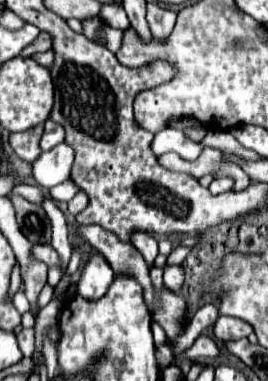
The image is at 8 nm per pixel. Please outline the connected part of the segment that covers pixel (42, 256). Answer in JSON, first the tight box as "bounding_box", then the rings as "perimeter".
{"bounding_box":[31,245,59,267],"perimeter":[[[33,245],[31,255],[33,255],[33,259],[37,259],[37,261],[49,265],[49,267],[55,265],[55,263],[59,263],[57,251],[55,251],[51,245]]]}

